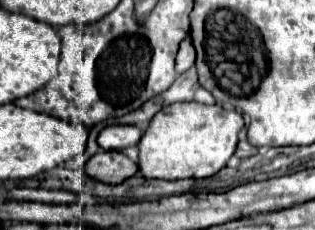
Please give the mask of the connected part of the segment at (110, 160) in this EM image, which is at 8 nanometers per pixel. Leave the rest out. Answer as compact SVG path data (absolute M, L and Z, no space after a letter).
M101 150L85 162L85 172L99 182L119 184L138 171L138 162L128 157L124 150Z

